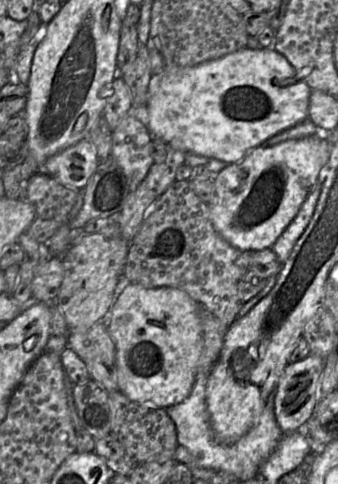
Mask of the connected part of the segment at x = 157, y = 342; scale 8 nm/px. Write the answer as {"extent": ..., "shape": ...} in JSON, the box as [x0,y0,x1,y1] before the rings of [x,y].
{"extent":[107,283,202,408],"shape":[[[129,283],[107,318],[115,347],[118,390],[131,401],[167,408],[191,393],[202,354],[202,306],[179,288],[145,288]]]}

